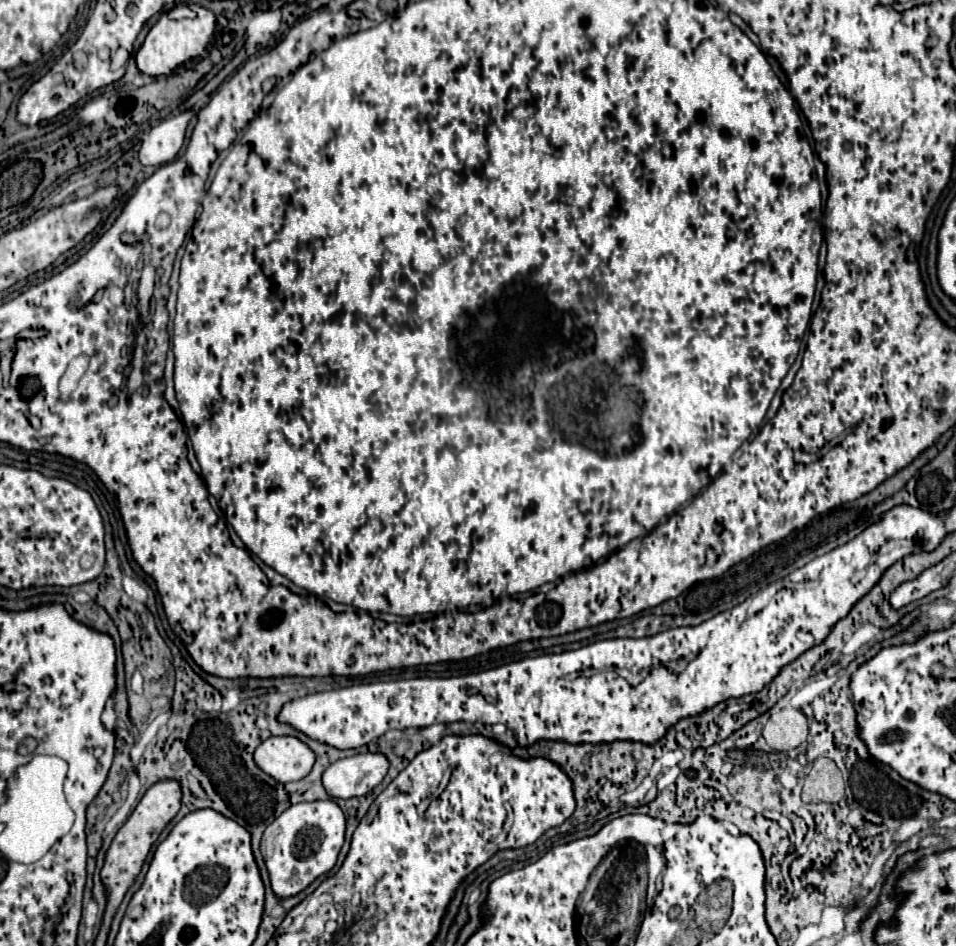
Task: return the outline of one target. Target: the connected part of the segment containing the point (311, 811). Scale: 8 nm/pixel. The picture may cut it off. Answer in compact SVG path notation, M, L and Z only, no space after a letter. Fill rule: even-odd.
M335 801L297 803L283 811L263 833L259 851L267 865L275 897L289 899L307 889L317 877L331 871L337 863L345 835L345 815Z

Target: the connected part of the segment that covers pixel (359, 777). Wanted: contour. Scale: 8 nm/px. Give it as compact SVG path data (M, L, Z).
M359 753L339 759L323 771L323 787L333 799L367 795L387 775L389 761L381 753Z

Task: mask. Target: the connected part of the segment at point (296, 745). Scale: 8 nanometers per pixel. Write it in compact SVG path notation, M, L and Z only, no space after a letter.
M269 737L253 753L255 765L279 783L303 779L313 763L315 753L295 737Z

